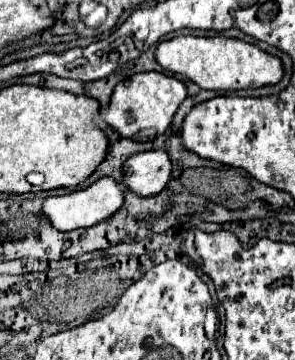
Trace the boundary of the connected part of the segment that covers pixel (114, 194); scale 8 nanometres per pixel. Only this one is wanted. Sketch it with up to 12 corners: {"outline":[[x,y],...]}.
{"outline":[[101,177],[85,189],[43,199],[57,231],[107,219],[123,205],[123,187]]}

